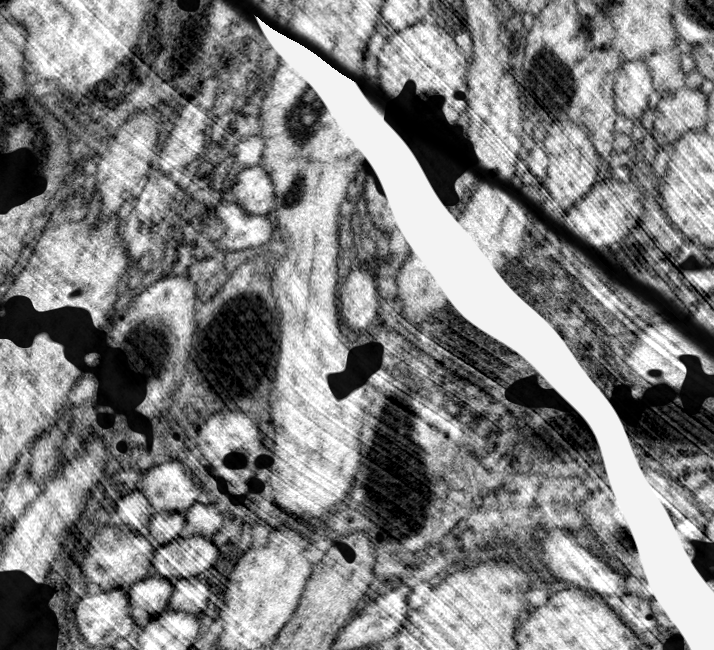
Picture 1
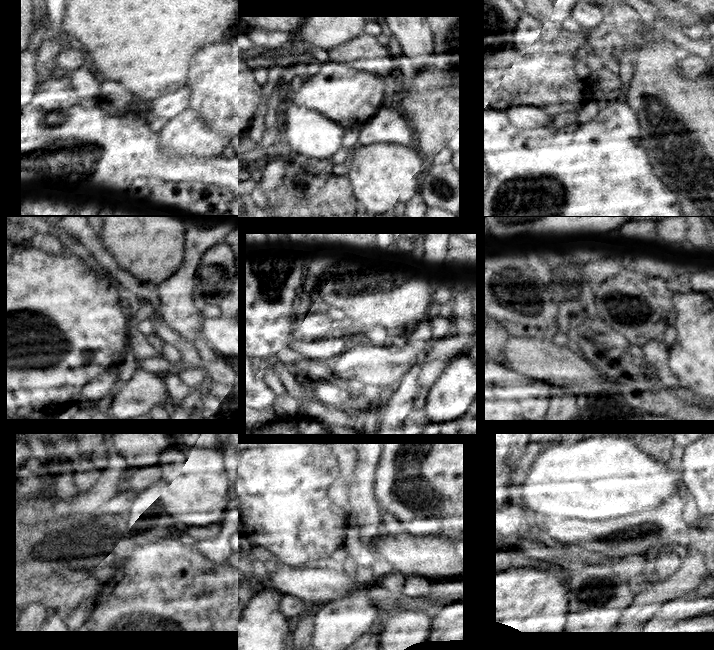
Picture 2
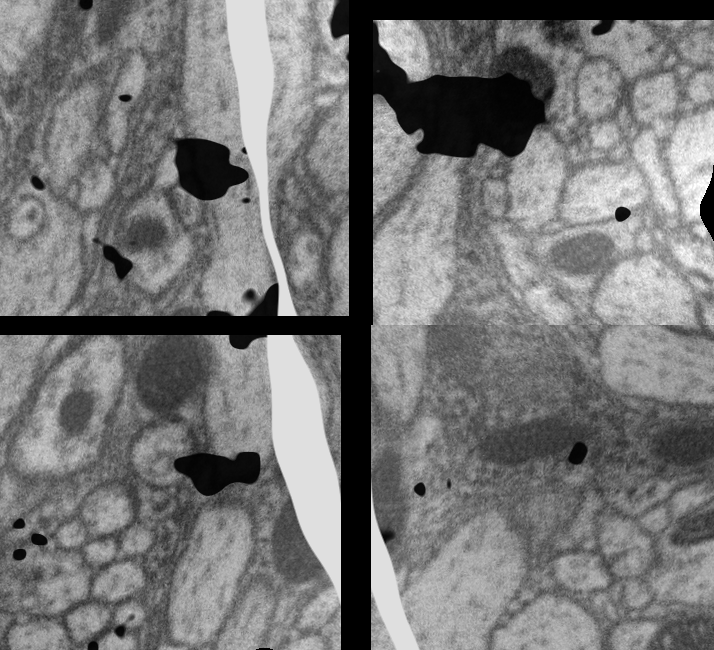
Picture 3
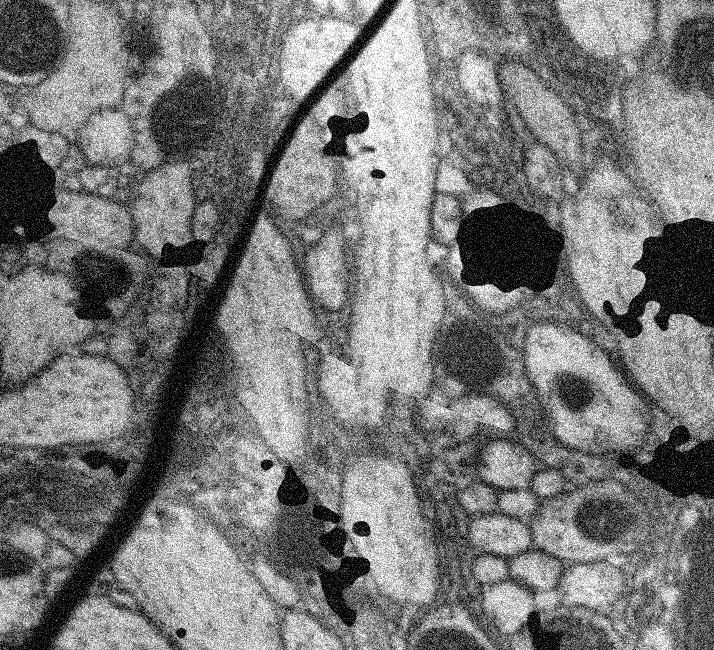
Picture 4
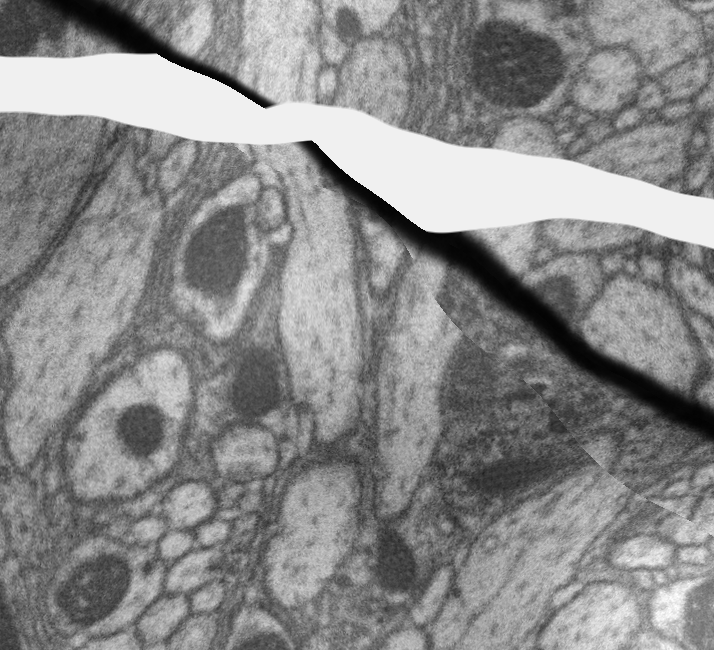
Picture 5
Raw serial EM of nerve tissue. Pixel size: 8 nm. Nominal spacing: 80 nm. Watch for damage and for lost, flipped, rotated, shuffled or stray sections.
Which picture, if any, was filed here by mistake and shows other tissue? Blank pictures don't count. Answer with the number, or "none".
2

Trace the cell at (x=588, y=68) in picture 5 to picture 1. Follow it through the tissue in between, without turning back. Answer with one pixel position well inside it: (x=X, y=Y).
(x=632, y=87)

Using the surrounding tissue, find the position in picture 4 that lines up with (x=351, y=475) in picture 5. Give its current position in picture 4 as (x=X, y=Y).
(x=340, y=442)

